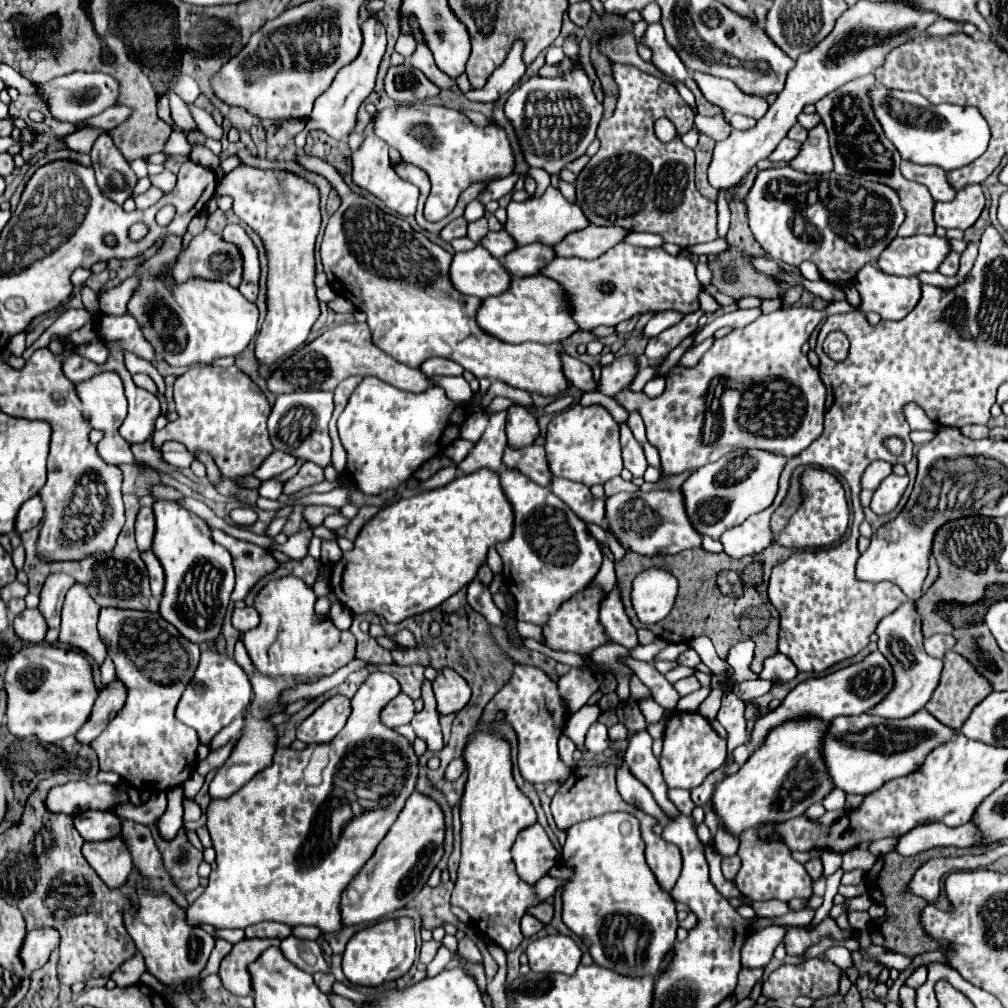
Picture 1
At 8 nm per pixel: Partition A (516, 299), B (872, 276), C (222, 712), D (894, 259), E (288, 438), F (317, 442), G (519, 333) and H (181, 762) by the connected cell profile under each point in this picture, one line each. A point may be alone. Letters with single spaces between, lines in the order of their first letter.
A G
B
C
D
E F
H

